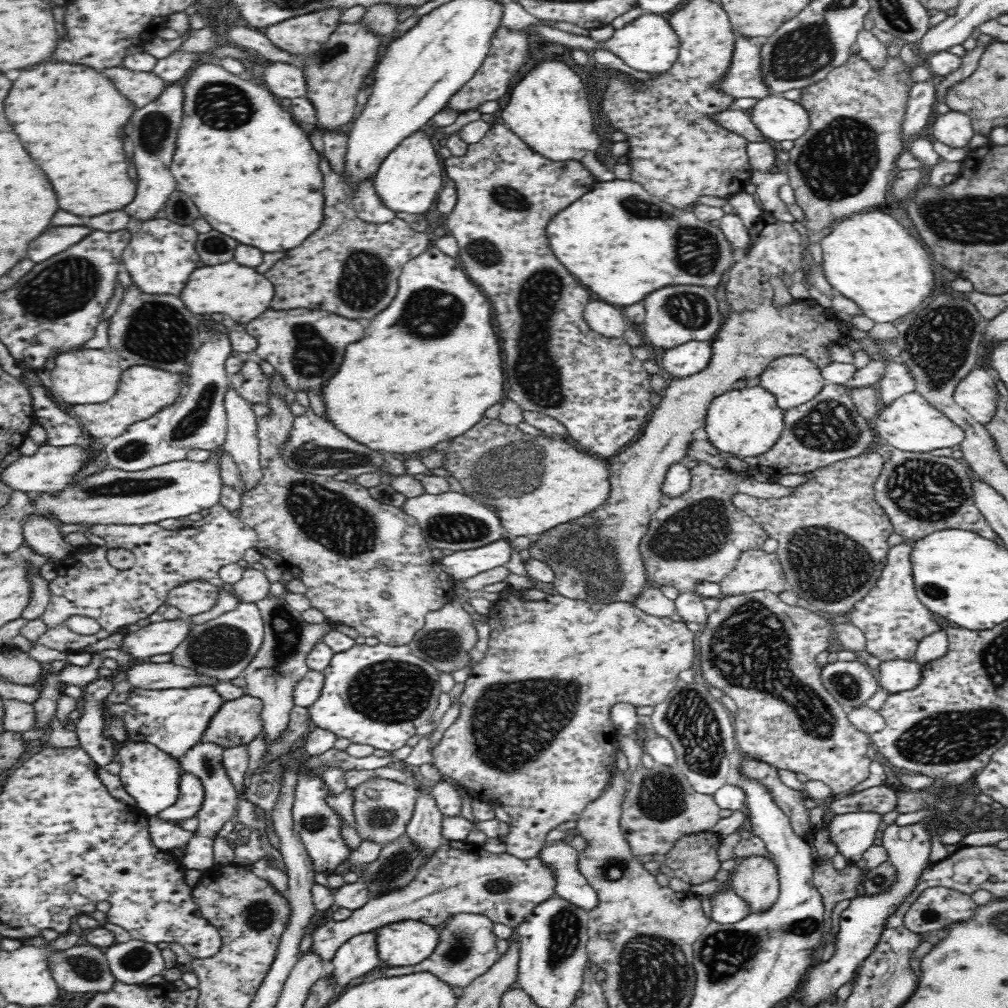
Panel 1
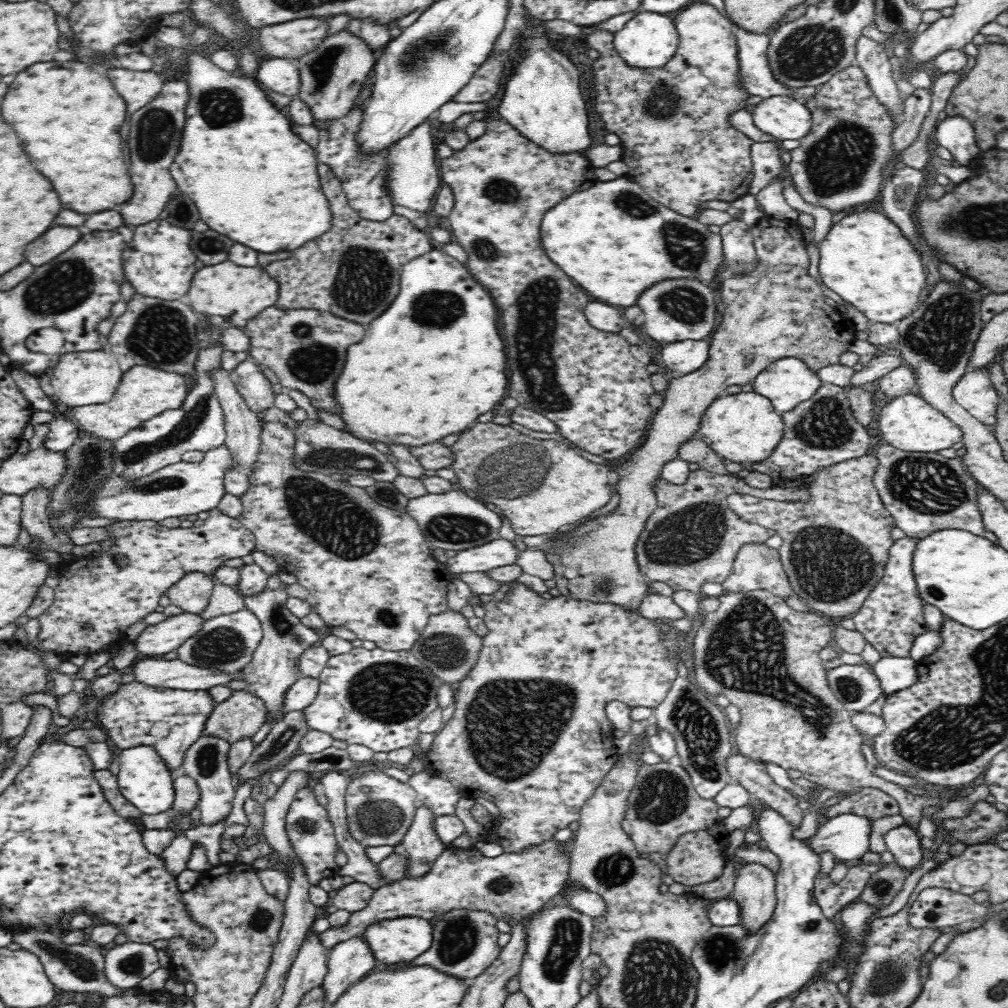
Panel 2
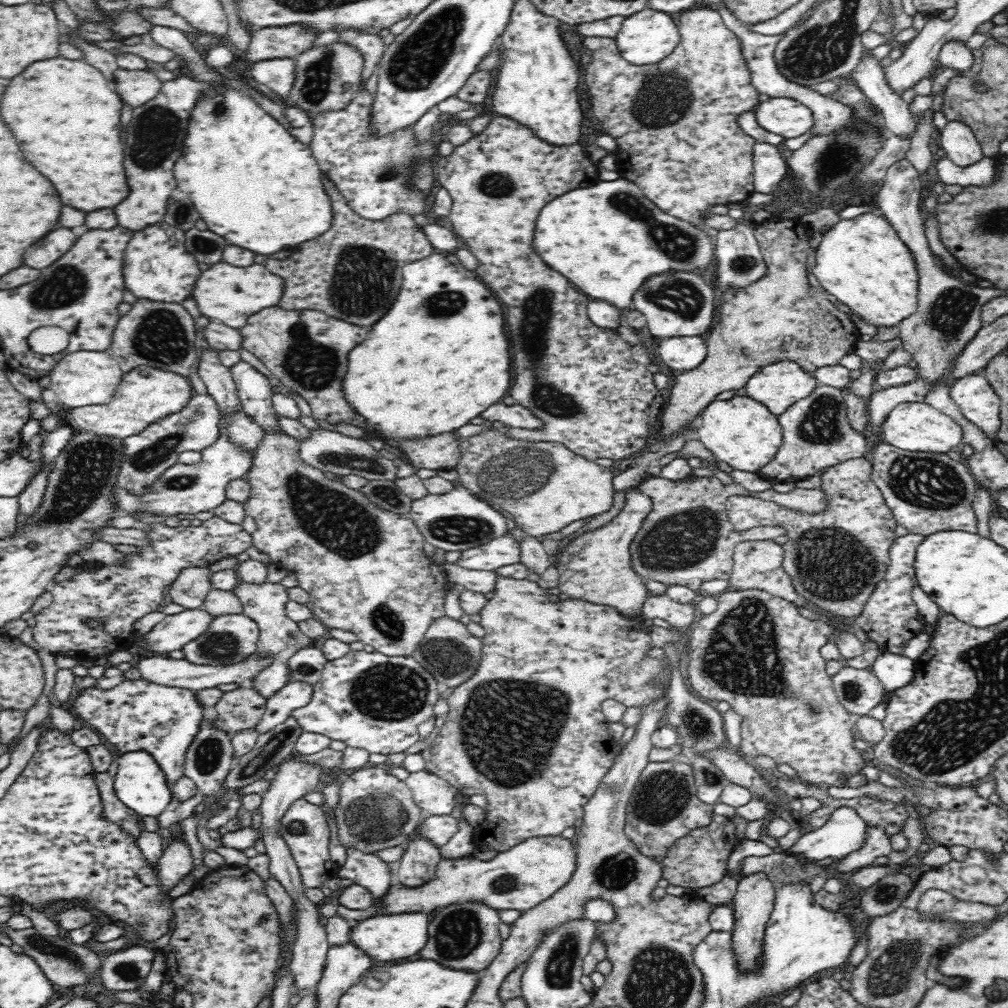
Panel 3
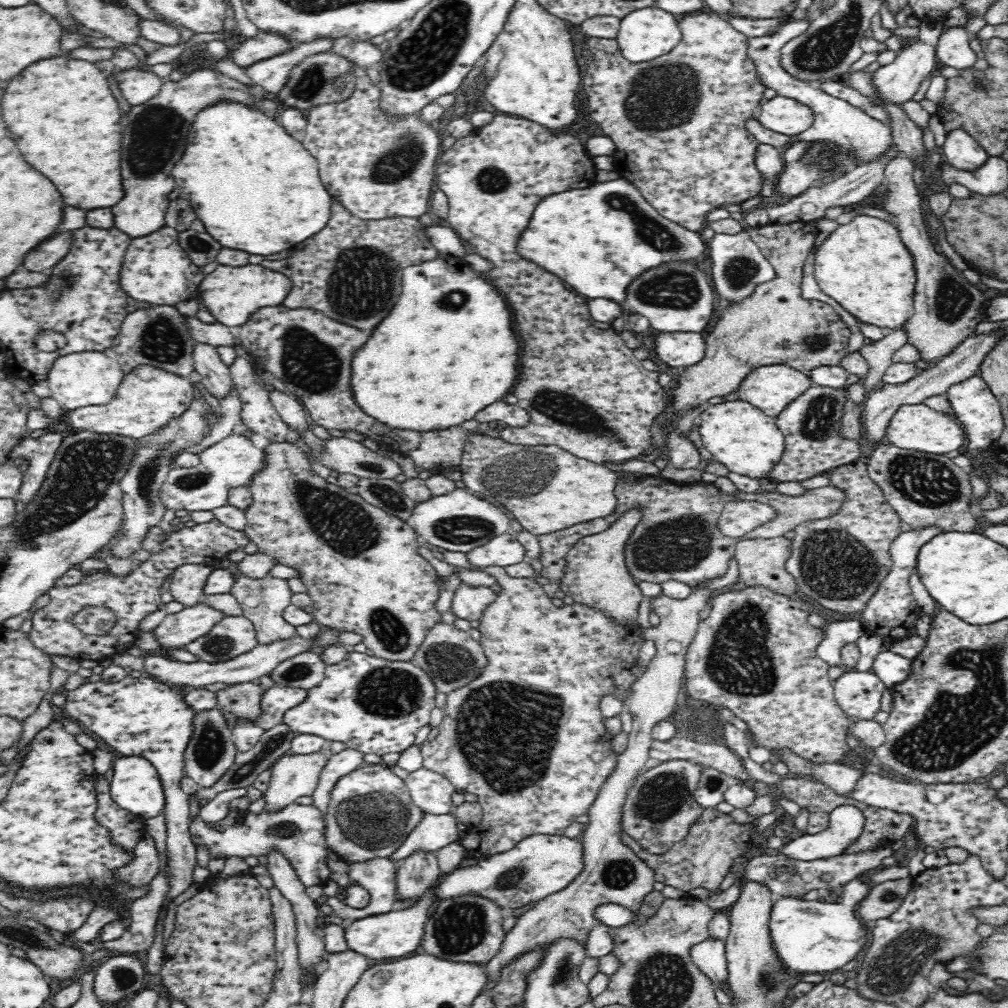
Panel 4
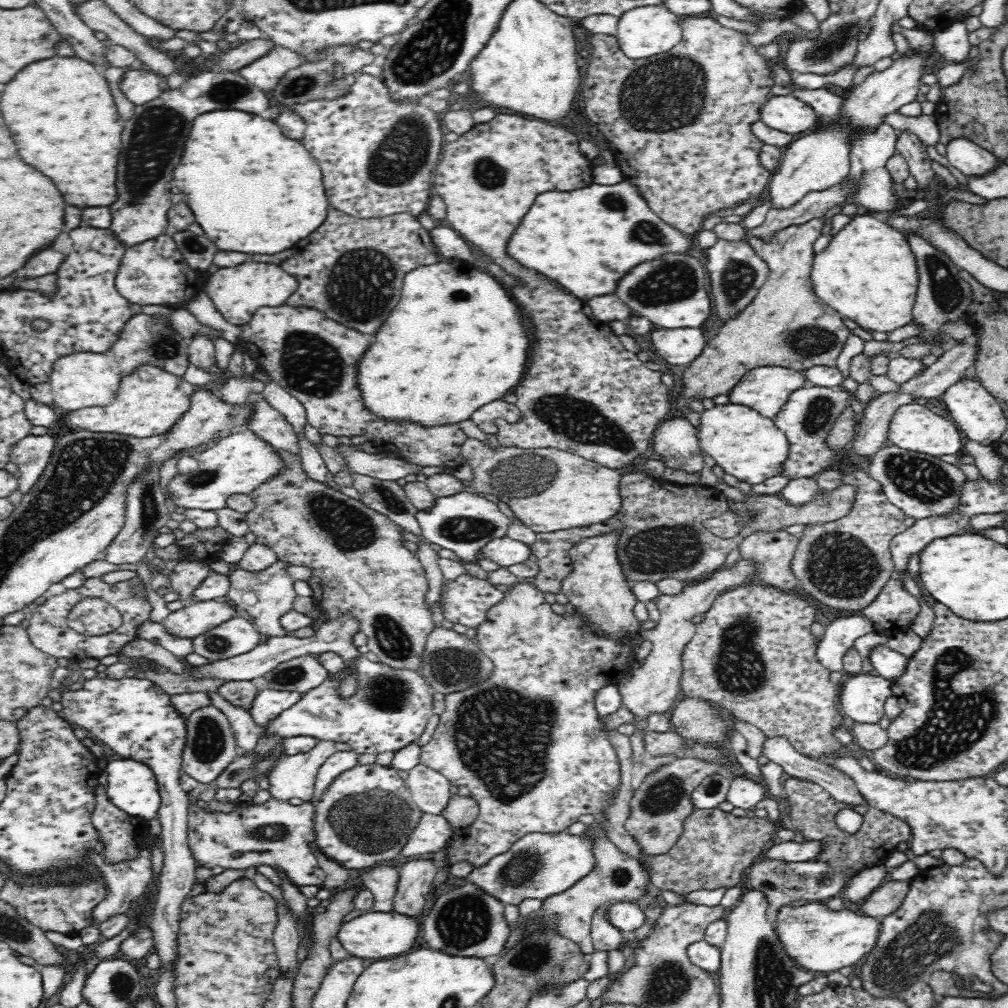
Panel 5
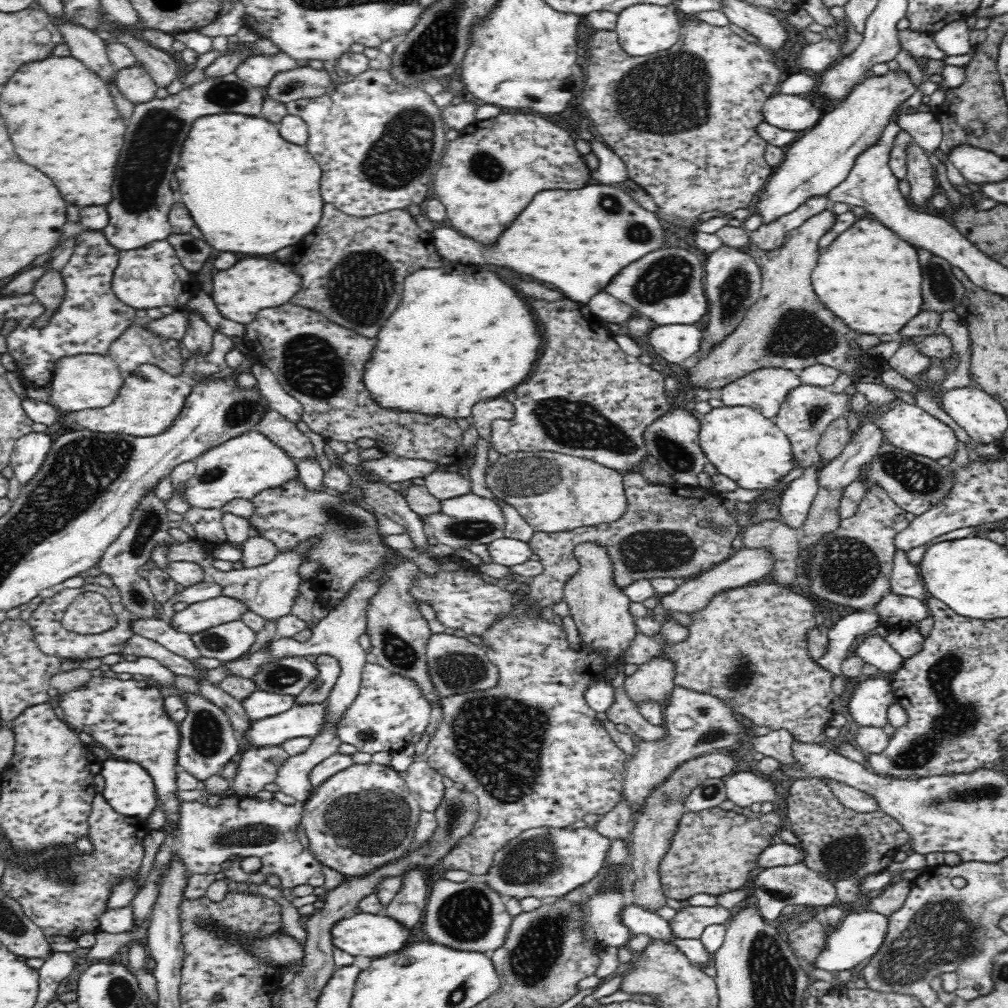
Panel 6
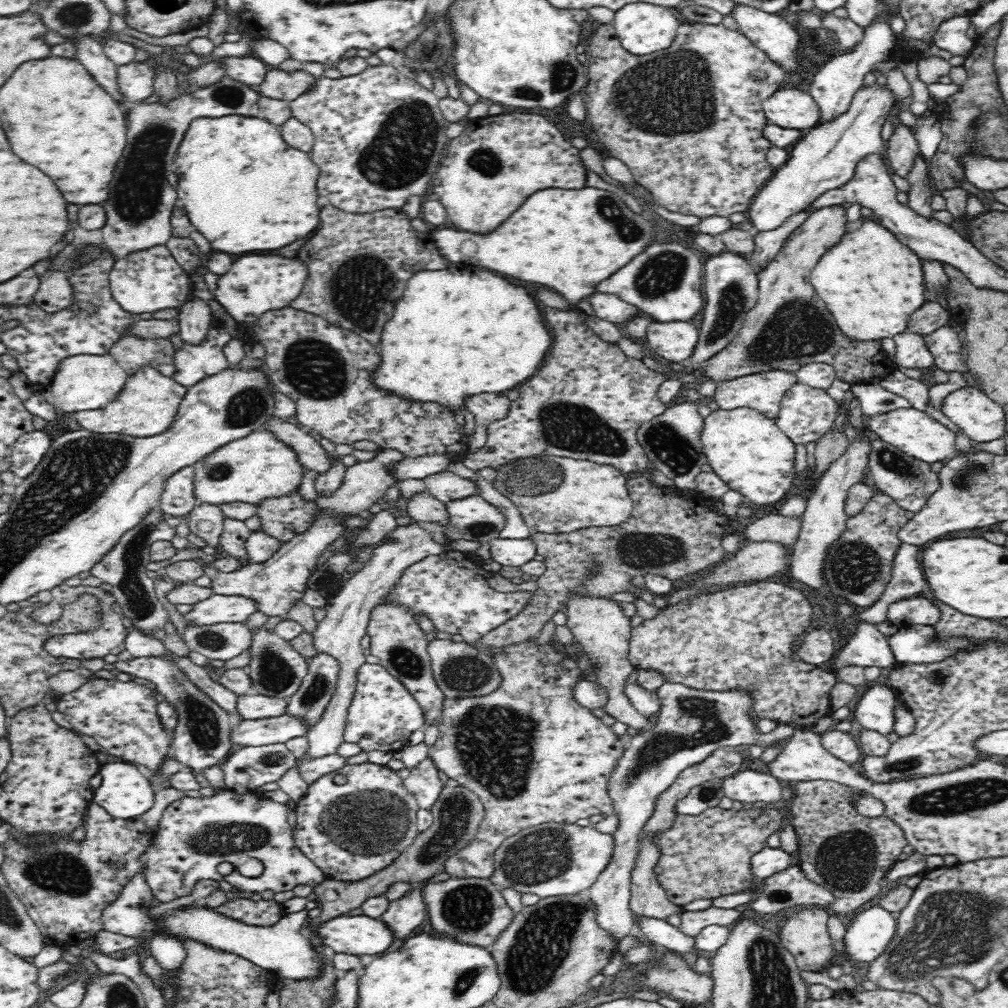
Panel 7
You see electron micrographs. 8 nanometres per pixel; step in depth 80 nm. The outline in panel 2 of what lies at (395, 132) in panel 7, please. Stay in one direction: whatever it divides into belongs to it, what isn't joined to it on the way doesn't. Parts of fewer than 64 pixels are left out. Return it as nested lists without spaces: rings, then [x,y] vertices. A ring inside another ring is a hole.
[[[358,101],[346,116],[333,121],[316,122],[320,132],[320,144],[316,148],[316,156],[318,156],[318,162],[330,167],[334,175],[342,181],[342,188],[347,195],[349,206],[366,220],[382,222],[394,214],[392,200],[384,187],[389,151],[382,150],[380,154],[374,154],[374,156],[359,154],[355,135],[362,122],[363,107],[364,104]]]

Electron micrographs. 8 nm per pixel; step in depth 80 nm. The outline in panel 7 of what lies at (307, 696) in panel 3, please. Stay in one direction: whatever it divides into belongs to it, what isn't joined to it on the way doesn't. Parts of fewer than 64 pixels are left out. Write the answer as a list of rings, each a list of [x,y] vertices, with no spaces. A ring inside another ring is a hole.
[[[260,694],[240,696],[237,707],[244,719],[272,718],[287,712],[288,700]]]

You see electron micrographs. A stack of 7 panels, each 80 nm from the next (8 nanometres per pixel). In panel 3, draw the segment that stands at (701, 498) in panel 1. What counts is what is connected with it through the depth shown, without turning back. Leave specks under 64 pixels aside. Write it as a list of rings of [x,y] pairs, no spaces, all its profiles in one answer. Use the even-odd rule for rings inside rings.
[[[692,475],[677,481],[651,476],[639,484],[639,489],[651,498],[653,507],[631,544],[633,569],[646,581],[658,580],[670,586],[682,585],[698,594],[701,594],[700,586],[708,580],[729,580],[733,552],[738,543],[770,541],[784,534],[782,527],[754,526],[748,530],[736,530],[729,521],[726,510],[728,497],[759,496],[806,514],[818,512],[822,510],[822,506],[826,506],[826,495],[818,488],[804,489],[795,486],[786,492],[778,492],[773,488],[752,492],[737,482],[722,482],[714,475]]]

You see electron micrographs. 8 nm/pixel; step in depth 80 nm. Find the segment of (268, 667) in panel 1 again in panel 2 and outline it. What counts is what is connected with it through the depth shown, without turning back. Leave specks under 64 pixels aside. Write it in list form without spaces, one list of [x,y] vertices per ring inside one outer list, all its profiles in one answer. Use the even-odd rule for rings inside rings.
[[[282,585],[276,590],[266,588],[253,597],[243,597],[246,606],[260,620],[263,629],[262,641],[258,650],[254,652],[252,662],[242,670],[243,680],[248,684],[245,691],[264,701],[266,721],[270,721],[273,725],[283,719],[284,698],[286,698],[290,688],[304,677],[301,668],[299,668],[302,654],[310,650],[321,636],[332,632],[330,628],[306,628],[301,623],[301,619],[288,610],[286,606],[288,596],[289,594]]]

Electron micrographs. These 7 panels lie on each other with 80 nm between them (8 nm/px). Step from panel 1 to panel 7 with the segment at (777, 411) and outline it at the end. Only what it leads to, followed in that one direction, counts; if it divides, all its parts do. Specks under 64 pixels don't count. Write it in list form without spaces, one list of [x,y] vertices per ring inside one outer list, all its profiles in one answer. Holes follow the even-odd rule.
[[[752,408],[712,411],[704,418],[700,440],[712,470],[732,490],[744,494],[750,503],[778,502],[797,482],[794,477],[795,444],[778,428],[774,419]]]

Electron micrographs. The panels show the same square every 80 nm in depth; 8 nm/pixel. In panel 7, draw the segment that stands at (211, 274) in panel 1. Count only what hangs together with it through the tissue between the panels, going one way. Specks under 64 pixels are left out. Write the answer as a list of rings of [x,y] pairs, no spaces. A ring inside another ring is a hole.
[[[242,256],[234,262],[230,272],[218,278],[218,288],[212,295],[236,323],[249,325],[269,310],[288,306],[290,300],[300,294],[306,280],[306,272],[306,266],[296,262],[294,258]]]

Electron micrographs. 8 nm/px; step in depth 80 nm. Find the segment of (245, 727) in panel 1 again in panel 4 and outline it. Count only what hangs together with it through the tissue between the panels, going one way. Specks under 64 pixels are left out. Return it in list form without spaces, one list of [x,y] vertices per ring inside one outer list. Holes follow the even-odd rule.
[[[253,682],[230,685],[230,688],[216,692],[216,695],[217,708],[232,729],[240,721],[255,722],[262,714],[261,699],[264,691]]]

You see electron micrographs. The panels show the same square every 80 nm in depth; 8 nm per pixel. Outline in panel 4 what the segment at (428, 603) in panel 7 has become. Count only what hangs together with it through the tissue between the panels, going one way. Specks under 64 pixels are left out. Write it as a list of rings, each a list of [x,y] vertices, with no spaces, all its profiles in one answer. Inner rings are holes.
[[[462,583],[452,599],[451,610],[464,620],[481,620],[484,610],[494,602],[496,593],[490,587],[472,587]]]

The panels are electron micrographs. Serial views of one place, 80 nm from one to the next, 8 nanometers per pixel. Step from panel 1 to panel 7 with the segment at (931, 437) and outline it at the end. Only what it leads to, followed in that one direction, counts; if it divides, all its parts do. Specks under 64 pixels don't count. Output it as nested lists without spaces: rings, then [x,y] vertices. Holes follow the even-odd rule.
[[[912,406],[910,408],[895,408],[891,412],[869,418],[866,428],[874,432],[877,438],[895,446],[902,453],[930,464],[940,462],[940,460],[947,461],[955,454],[956,434],[938,420],[934,420],[928,414]]]

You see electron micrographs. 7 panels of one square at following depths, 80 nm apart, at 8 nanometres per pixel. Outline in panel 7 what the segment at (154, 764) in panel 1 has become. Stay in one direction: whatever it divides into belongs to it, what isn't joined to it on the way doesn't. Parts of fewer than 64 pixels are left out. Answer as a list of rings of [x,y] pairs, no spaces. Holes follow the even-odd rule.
[[[113,759],[104,763],[99,770],[102,774],[102,783],[96,788],[93,800],[103,806],[115,818],[134,818],[148,812],[154,802],[154,791],[147,772],[140,771],[138,766]]]

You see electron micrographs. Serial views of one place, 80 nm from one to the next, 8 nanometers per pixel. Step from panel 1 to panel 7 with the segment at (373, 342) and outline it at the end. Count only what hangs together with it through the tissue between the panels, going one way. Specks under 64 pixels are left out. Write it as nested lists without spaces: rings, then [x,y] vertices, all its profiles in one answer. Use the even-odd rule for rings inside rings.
[[[451,263],[443,270],[422,270],[417,274],[414,274],[413,278],[410,278],[406,282],[402,298],[398,302],[395,302],[396,312],[394,316],[390,318],[390,322],[386,322],[384,326],[384,332],[382,332],[382,340],[380,344],[380,366],[374,368],[370,374],[370,381],[374,383],[376,389],[386,391],[386,393],[394,393],[394,396],[406,399],[406,401],[422,402],[422,403],[438,403],[439,406],[444,406],[448,411],[455,414],[459,414],[461,409],[467,409],[466,399],[482,393],[494,393],[500,394],[500,392],[511,391],[514,394],[514,389],[521,385],[526,378],[530,378],[532,374],[536,374],[538,366],[542,364],[548,348],[550,348],[550,342],[552,342],[552,336],[548,332],[548,328],[544,326],[544,320],[540,316],[540,310],[538,310],[538,304],[534,302],[534,298],[530,296],[530,292],[526,288],[518,288],[514,284],[508,284],[506,280],[502,280],[500,276],[488,272],[488,270],[480,270],[476,266],[464,266],[464,264]]]

